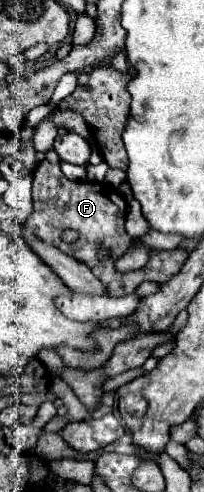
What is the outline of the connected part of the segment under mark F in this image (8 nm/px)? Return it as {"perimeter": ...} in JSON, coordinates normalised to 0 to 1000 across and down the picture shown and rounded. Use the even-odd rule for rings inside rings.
{"perimeter":[[[240,325],[191,329],[172,346],[172,382],[162,382],[162,407],[172,427],[132,443],[132,463],[172,472],[201,488],[299,504],[319,516],[377,524],[387,533],[417,533],[446,553],[495,569],[495,577],[525,589],[525,602],[623,602],[652,598],[652,589],[701,569],[750,573],[819,573],[848,557],[868,557],[917,528],[907,508],[848,508],[848,512],[770,512],[730,537],[642,557],[593,557],[554,545],[554,533],[642,500],[652,484],[613,472],[613,431],[623,411],[613,402],[544,378],[485,374],[485,370],[426,370],[426,366],[338,366],[309,358],[289,333],[250,333]],[[358,463],[387,472],[387,488],[358,496],[319,496],[299,488],[299,472]]]}

